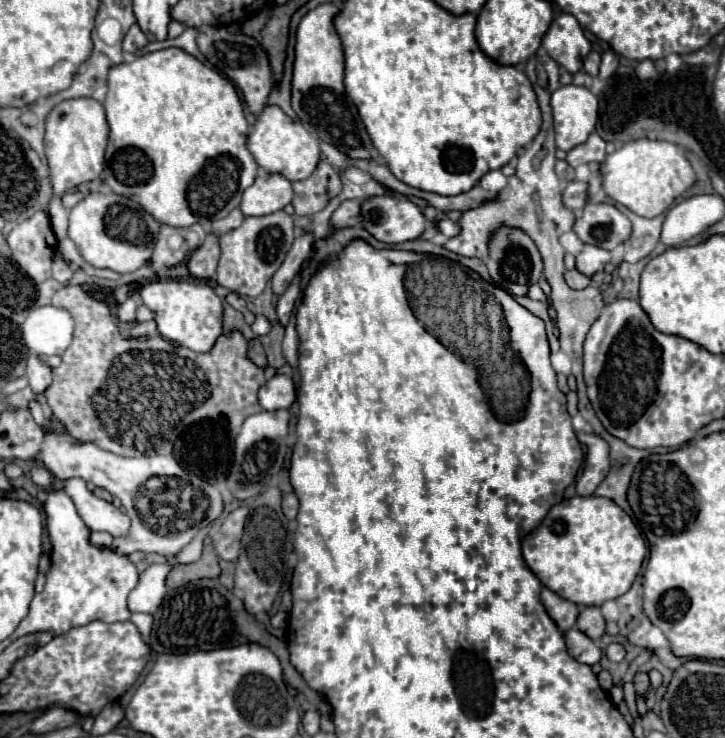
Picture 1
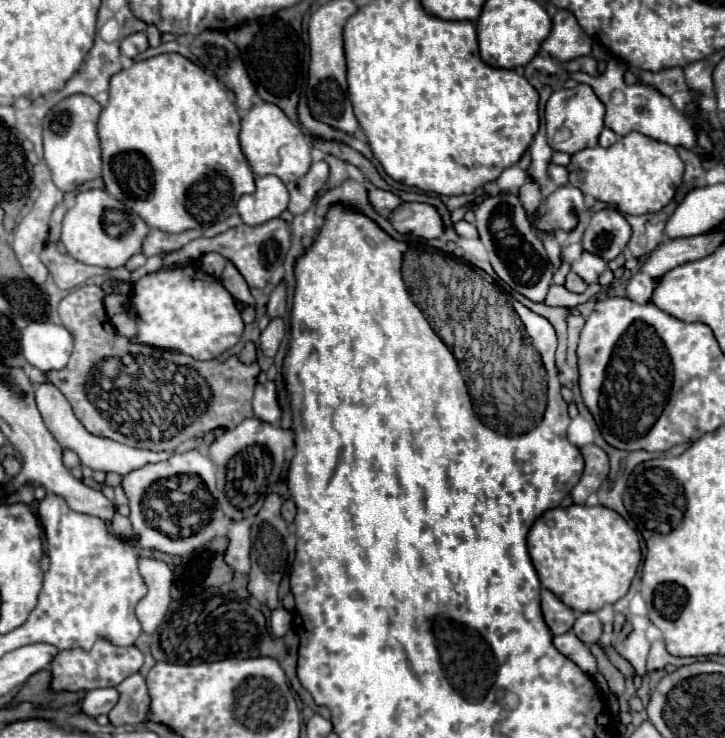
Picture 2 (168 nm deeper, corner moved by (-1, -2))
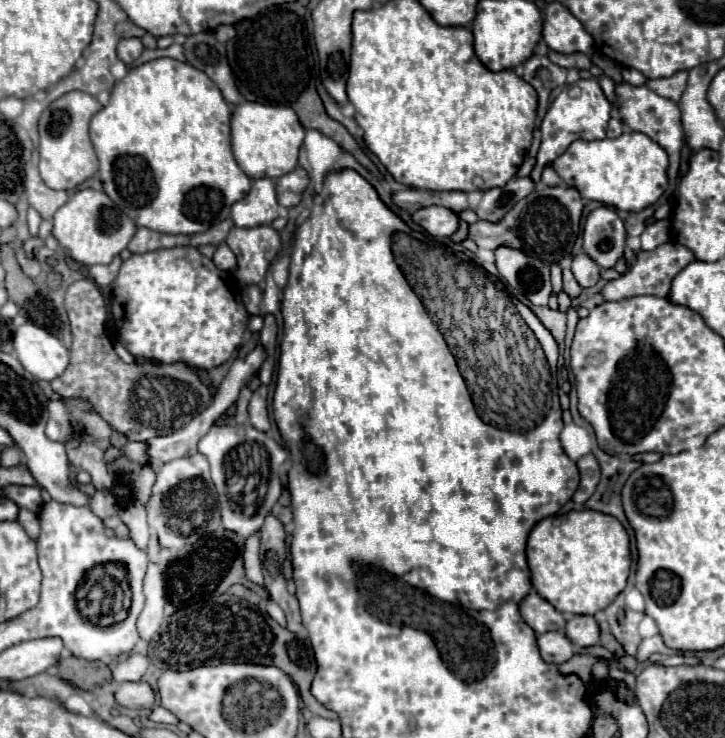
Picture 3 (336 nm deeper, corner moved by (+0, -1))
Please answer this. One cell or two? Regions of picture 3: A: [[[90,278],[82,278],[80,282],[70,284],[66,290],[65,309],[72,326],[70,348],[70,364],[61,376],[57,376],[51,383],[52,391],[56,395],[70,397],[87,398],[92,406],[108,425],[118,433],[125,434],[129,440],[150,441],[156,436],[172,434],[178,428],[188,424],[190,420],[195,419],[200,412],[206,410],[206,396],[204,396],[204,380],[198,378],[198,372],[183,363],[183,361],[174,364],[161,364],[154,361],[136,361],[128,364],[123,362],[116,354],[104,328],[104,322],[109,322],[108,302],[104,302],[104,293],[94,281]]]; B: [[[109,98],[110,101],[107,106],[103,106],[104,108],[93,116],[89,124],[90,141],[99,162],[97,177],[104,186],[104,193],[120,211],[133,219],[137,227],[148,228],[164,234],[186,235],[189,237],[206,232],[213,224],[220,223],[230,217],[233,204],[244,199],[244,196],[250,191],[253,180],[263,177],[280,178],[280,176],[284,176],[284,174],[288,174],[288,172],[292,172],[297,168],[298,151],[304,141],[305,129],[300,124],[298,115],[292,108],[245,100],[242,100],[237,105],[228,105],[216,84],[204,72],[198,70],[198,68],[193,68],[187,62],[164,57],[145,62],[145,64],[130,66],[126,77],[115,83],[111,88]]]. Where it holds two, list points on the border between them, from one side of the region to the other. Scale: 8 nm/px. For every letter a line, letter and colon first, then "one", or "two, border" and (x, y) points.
A: one
B: two, border (232, 106), (230, 108), (229, 128), (233, 158), (237, 165), (252, 180)

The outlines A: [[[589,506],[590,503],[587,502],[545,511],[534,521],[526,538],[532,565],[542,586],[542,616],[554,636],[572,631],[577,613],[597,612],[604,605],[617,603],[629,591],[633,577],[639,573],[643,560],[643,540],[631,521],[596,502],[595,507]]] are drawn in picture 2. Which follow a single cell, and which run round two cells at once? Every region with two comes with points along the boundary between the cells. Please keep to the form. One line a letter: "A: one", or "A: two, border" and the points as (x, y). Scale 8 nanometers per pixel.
A: two, border (542, 588), (550, 590), (577, 612)

